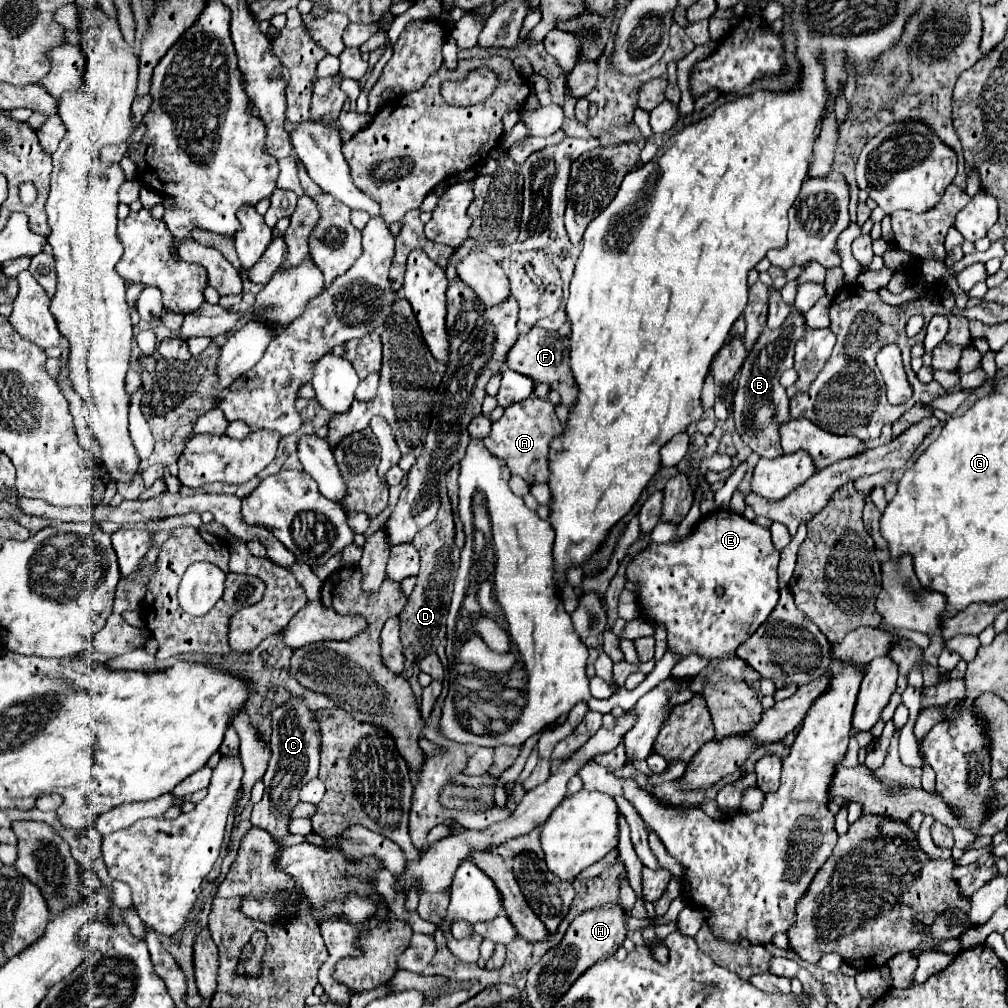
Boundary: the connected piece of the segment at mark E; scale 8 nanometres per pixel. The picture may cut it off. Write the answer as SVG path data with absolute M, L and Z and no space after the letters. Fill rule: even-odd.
M716 510L710 516L700 518L696 528L692 528L682 542L658 544L636 556L626 574L628 580L638 582L638 604L644 618L666 624L668 646L674 652L682 658L694 652L714 660L732 654L746 642L778 604L778 560L780 552L774 548L768 528L748 522L744 516ZM716 588L722 588L724 596L718 596Z

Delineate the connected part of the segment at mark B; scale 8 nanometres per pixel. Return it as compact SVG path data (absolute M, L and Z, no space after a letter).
M790 312L790 316L778 328L778 336L768 336L768 328L764 328L762 336L756 340L752 352L748 352L748 358L744 360L738 374L732 418L736 422L736 432L740 434L742 442L762 458L778 458L784 454L778 430L782 424L788 422L790 414L788 414L788 396L784 386L780 384L780 374L794 366L794 346L796 340L804 334L804 328L806 322L800 312Z

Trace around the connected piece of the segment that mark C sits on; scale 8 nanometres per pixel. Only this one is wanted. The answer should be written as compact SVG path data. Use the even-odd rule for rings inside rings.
M290 700L282 708L272 712L272 740L270 740L270 760L264 782L264 798L252 810L252 826L268 830L274 838L288 836L290 812L298 804L298 792L306 780L318 776L318 754L320 754L320 732L312 712L302 700Z

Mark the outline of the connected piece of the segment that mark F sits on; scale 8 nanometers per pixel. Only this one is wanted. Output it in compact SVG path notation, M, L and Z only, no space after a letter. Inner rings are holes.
M534 326L526 336L520 336L514 342L514 346L508 350L506 366L518 374L532 378L534 382L546 382L546 384L572 382L574 384L572 372L568 368L568 348L570 348L568 338L560 336L558 332L550 332L550 330Z

